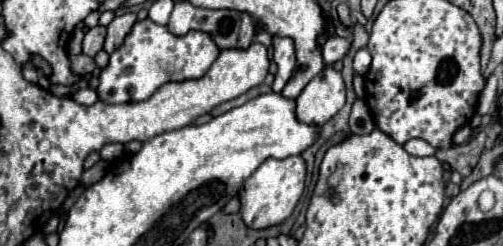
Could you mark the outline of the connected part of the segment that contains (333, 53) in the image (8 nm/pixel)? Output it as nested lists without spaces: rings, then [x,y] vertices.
[[[328,37],[324,47],[322,47],[322,57],[324,57],[324,63],[326,65],[332,65],[334,61],[340,61],[346,53],[348,53],[348,47],[350,47],[350,41],[346,39],[340,39],[340,37]]]

